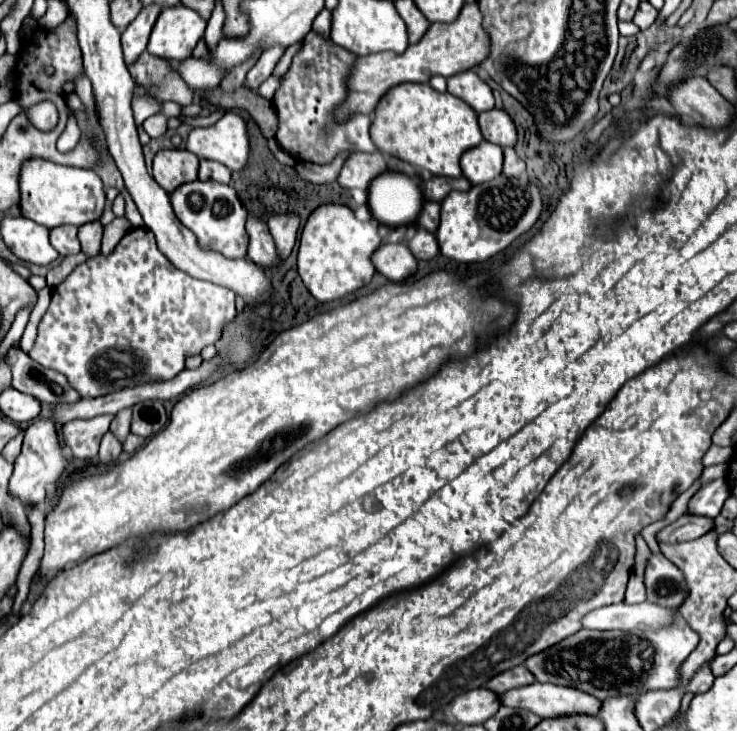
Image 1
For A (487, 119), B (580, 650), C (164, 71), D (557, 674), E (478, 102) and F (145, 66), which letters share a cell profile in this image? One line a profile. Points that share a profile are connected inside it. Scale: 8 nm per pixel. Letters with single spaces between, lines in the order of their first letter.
A
B D
C F
E

